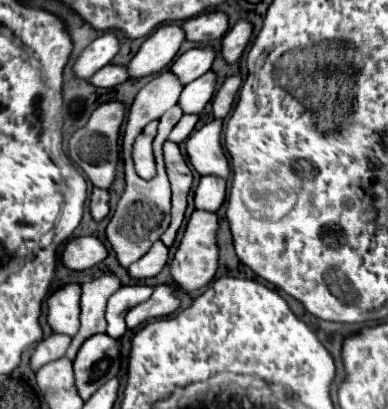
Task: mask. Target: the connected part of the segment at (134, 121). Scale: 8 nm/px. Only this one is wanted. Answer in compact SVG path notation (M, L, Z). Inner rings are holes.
M162 71L158 77L154 77L146 87L142 87L128 111L126 131L140 131L146 123L152 119L160 119L170 107L174 107L182 95L184 85L172 71Z

